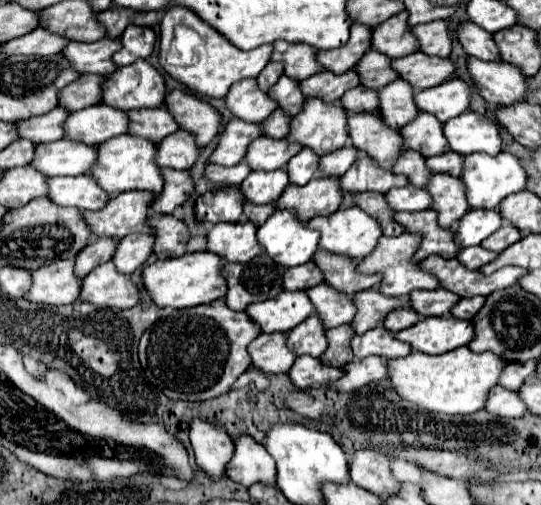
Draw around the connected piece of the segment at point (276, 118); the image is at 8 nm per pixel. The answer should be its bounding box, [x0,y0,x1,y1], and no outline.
[262,109,292,139]

